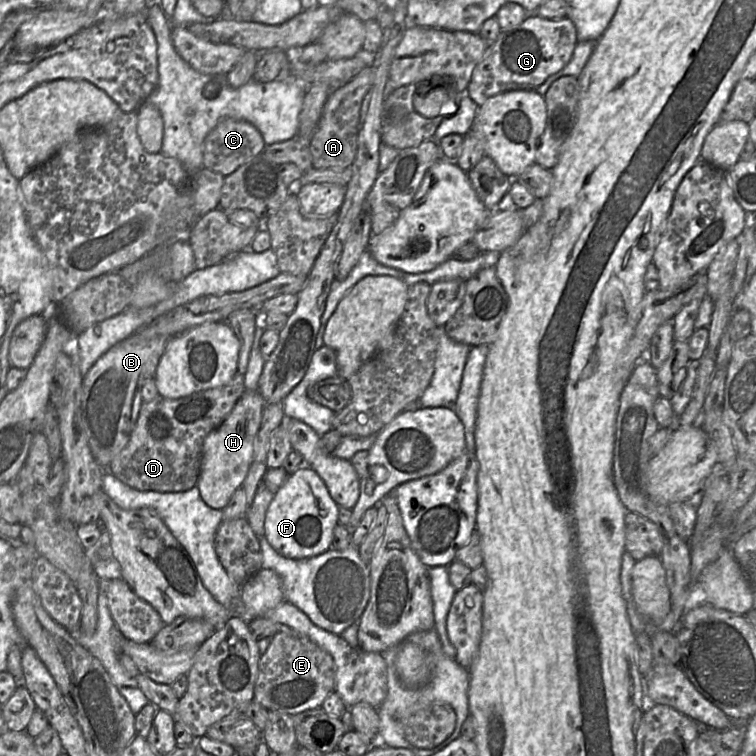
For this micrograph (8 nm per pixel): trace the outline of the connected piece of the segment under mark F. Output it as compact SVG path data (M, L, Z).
M304 464L288 475L273 495L266 511L265 537L272 548L286 558L304 559L319 555L331 548L333 530L338 524L338 509L320 476Z

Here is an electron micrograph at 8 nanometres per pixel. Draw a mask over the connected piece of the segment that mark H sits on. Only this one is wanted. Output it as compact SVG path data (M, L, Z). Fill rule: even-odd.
M246 390L225 420L204 440L197 486L205 504L222 510L234 491L242 486L254 454L254 440L262 420L265 402L258 390Z

